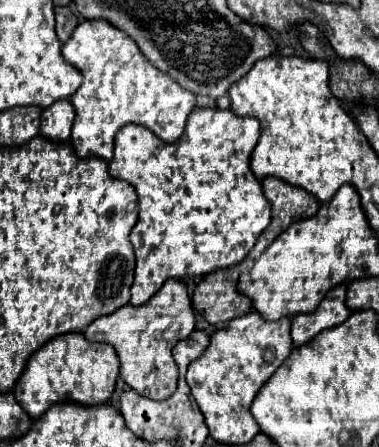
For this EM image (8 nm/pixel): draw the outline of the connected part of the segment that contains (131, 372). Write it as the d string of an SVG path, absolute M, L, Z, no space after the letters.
M170 279L146 305L134 307L128 303L122 309L92 321L84 331L84 337L92 343L110 343L116 349L120 377L130 389L148 399L166 399L178 385L178 367L172 349L194 331L194 323L194 309L186 285L180 279Z

